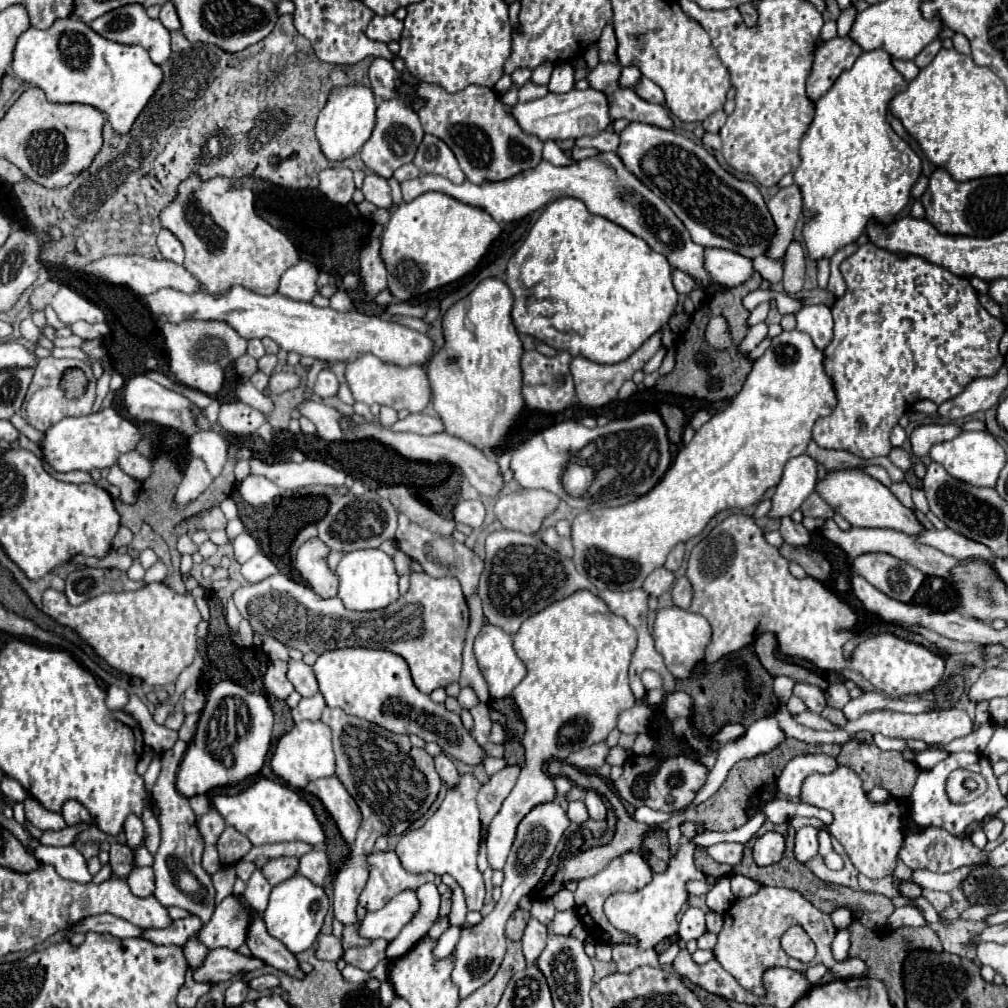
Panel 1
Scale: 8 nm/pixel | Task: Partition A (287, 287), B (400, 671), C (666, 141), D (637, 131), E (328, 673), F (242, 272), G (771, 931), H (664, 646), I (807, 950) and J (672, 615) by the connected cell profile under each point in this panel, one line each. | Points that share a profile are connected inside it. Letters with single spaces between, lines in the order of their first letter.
A
B E
C D
F
G
H J
I

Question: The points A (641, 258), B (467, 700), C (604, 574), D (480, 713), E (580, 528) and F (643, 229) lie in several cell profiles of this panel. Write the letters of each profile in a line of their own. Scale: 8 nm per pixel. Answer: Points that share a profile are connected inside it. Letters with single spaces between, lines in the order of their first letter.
A
B
C E
D
F

